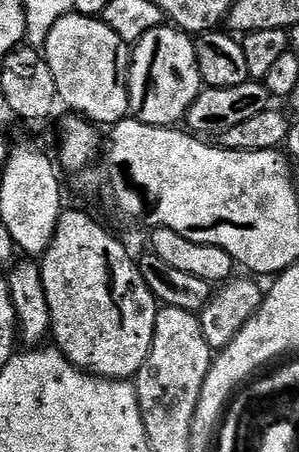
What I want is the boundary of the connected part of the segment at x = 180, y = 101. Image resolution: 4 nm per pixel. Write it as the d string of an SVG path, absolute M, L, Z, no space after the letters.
M163 25L152 29L152 33L144 33L144 37L133 44L130 61L130 115L133 118L153 127L174 127L185 120L187 111L203 90L194 39L187 32L173 25Z

